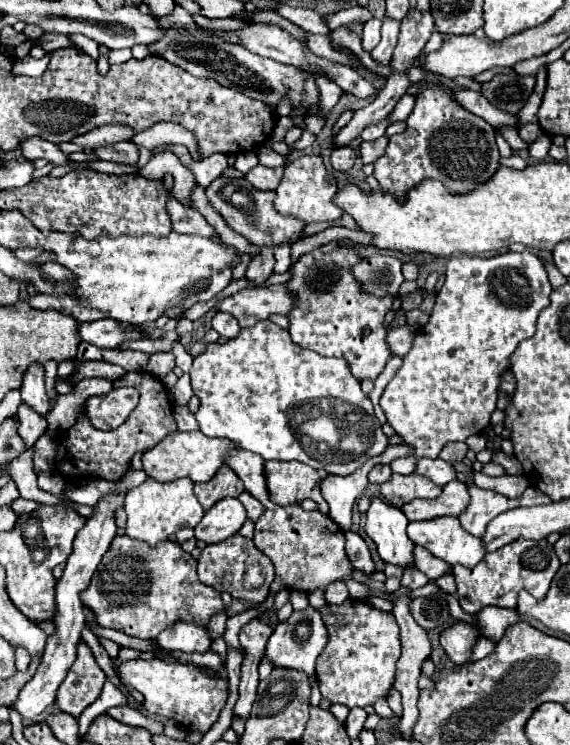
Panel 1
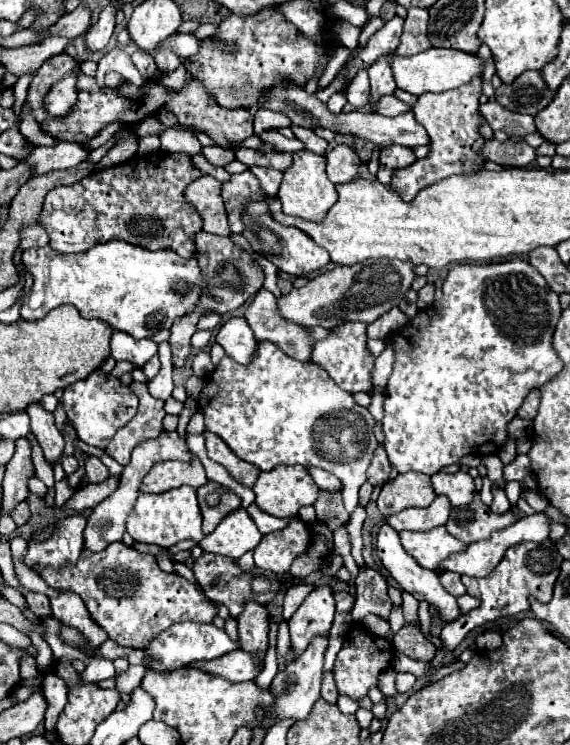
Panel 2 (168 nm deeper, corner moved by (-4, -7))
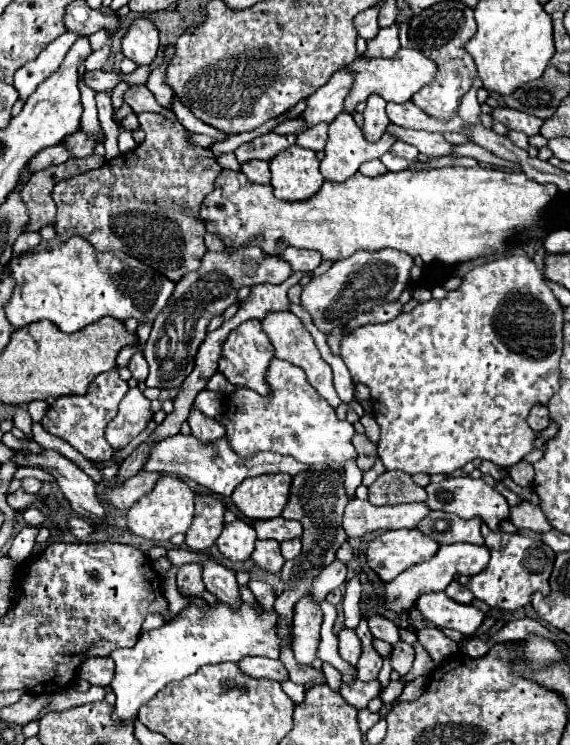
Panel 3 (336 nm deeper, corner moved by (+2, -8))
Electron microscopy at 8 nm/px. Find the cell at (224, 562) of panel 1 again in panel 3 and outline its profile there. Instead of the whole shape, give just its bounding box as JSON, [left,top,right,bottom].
[176,564,206,596]

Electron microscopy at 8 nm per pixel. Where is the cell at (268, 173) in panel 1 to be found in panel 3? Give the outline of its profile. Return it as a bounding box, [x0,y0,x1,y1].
[242,160,270,184]

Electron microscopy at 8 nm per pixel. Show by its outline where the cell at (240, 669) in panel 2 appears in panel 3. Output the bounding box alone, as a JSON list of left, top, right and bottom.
[238,656,288,680]

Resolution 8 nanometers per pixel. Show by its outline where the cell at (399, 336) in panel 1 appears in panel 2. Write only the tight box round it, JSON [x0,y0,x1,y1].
[370,349,394,389]

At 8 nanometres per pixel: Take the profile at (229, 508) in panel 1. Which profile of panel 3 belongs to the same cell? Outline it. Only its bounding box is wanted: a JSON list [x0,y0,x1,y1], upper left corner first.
[216,520,256,562]

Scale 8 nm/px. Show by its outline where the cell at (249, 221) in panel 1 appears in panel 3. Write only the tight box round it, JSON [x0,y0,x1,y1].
[276,248,322,272]

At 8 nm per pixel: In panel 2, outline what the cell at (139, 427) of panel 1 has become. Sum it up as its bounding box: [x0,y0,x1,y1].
[106,383,164,465]

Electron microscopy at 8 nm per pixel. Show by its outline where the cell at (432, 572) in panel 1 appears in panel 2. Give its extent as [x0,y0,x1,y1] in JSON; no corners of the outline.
[440,573,466,597]

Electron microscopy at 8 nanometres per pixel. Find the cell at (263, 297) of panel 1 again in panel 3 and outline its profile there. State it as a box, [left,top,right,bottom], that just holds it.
[300,250,414,334]

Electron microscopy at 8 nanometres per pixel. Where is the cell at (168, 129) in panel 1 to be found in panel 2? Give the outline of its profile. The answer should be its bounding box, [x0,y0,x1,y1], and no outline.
[202,147,234,167]

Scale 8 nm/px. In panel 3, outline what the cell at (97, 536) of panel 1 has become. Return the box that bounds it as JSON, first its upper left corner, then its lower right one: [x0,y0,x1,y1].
[142,434,308,496]

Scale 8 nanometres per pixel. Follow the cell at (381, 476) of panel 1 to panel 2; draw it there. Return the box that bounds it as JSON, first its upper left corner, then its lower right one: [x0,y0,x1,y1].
[366,445,390,485]

